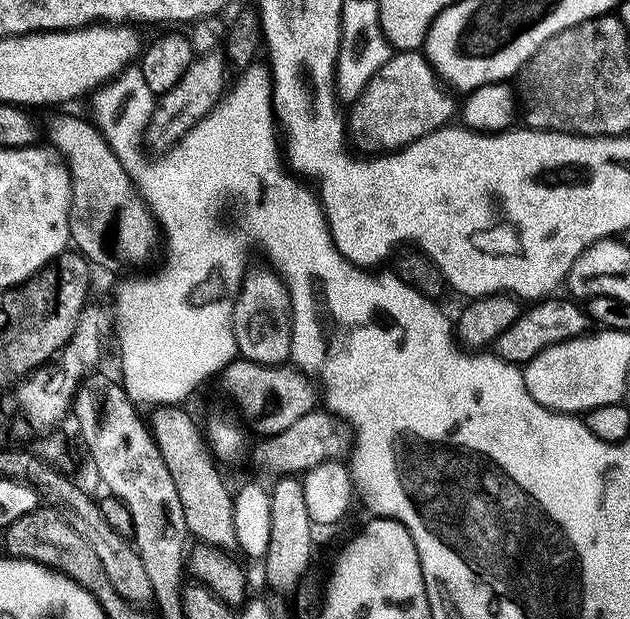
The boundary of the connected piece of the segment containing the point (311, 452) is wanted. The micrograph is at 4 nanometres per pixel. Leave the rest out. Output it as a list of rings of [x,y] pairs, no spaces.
[[[317,408],[309,414],[301,416],[300,421],[293,422],[288,429],[283,430],[281,434],[266,437],[260,441],[259,458],[262,464],[275,476],[302,474],[313,466],[320,465],[327,460],[342,459],[350,449],[353,438],[348,429],[331,413]]]

